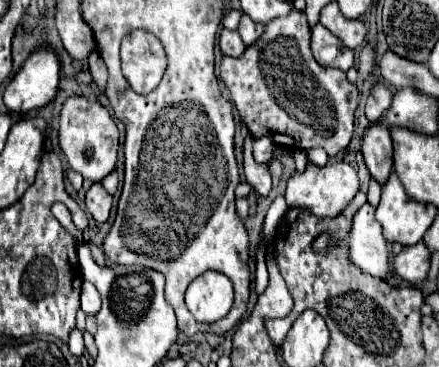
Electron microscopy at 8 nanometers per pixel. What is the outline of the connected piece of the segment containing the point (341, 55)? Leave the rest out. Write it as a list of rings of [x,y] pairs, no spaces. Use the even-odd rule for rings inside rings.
[[[316,24],[310,36],[310,48],[314,58],[328,68],[340,68],[344,72],[348,72],[354,64],[354,52],[350,48],[344,48],[340,44],[340,40],[336,40],[336,36],[332,36],[332,32],[328,32],[322,24]]]

